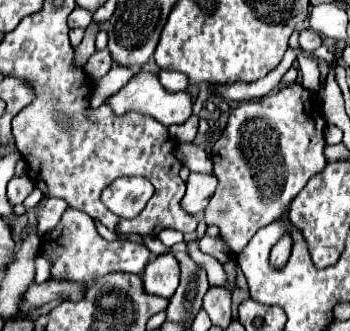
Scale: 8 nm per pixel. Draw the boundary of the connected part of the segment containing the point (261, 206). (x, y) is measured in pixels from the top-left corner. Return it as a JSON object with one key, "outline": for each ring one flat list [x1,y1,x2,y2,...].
{"outline":[[297,82,259,100,243,102,231,112,221,138,211,148,219,186,203,216,207,226,219,226,233,254,239,254,259,228,289,220,293,198,325,164,323,130,325,120,317,94,303,90]]}

